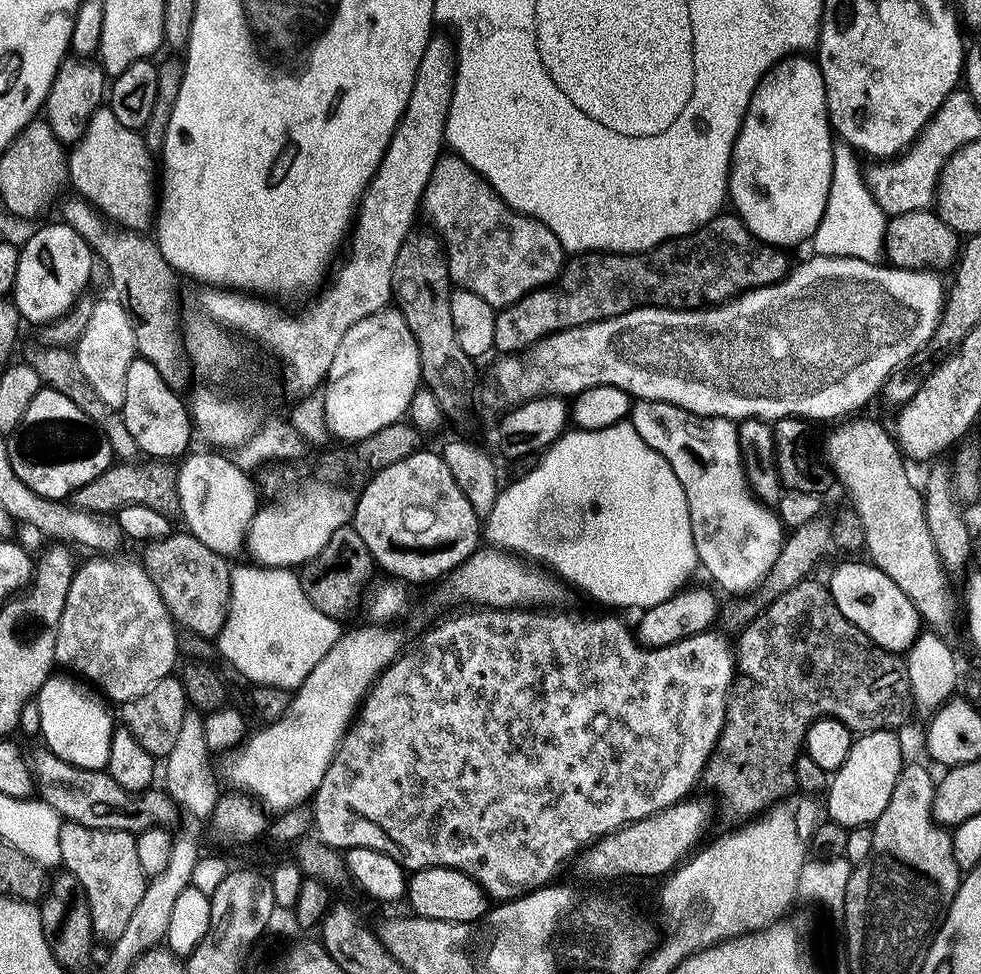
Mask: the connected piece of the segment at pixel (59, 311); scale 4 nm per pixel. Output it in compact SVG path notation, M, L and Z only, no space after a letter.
M63 222L40 228L20 248L18 274L10 293L25 323L46 326L60 319L85 295L84 287L92 276L94 253L90 245Z

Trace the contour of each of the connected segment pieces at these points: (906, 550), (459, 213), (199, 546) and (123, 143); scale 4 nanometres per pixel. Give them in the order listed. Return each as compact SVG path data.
M854 418L835 425L835 428L826 438L823 457L833 472L833 477L846 488L849 505L858 514L862 522L864 534L864 548L868 550L869 561L882 570L887 576L898 584L898 588L912 602L918 610L925 625L943 637L954 630L954 602L950 599L948 590L949 577L942 566L939 554L935 550L932 536L925 518L923 493L921 489L910 480L907 463L895 437L872 420Z
M455 154L441 155L428 179L422 201L423 215L428 215L431 227L444 246L444 254L448 261L448 274L457 289L465 288L478 298L486 298L494 309L511 308L519 305L528 292L553 284L566 263L566 253L562 242L554 238L552 231L532 216L524 216L515 212L498 193L491 188L473 170L464 159Z
M187 530L153 540L142 555L144 568L153 579L169 614L185 633L216 638L226 622L231 600L231 572L229 561L210 546L198 542Z
M101 106L90 118L82 138L71 145L68 152L68 178L71 187L76 187L83 199L89 200L111 223L129 231L147 233L158 215L158 168L152 165L153 153L144 143L139 131L122 126L114 118L111 108Z

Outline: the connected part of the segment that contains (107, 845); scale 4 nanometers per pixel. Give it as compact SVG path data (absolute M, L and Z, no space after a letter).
M64 822L58 855L64 859L63 867L76 875L84 897L88 899L93 937L99 943L101 940L104 946L111 946L115 940L122 938L122 930L126 930L144 893L146 877L142 866L138 866L135 835Z

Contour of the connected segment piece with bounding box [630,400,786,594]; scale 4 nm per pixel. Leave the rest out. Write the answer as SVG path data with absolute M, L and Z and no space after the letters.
M636 400L630 413L630 422L634 430L638 430L642 442L670 462L670 470L674 470L674 478L678 478L686 494L699 567L712 575L711 583L717 589L725 588L728 592L734 592L730 594L755 593L770 574L782 550L786 529L779 515L769 505L763 504L748 485L736 424L721 416L699 416L690 410L682 410L682 406L661 400Z

